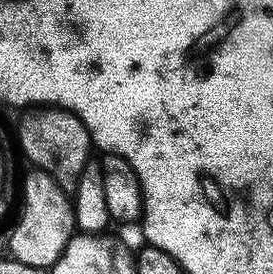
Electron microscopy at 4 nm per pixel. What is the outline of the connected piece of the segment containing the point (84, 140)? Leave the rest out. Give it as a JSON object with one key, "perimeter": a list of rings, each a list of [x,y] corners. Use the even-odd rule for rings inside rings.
{"perimeter":[[[49,104],[23,114],[26,115],[18,122],[18,142],[22,145],[27,160],[31,162],[29,165],[52,176],[62,191],[73,195],[80,180],[80,172],[84,172],[86,163],[92,158],[92,143],[86,126],[69,110]]]}

